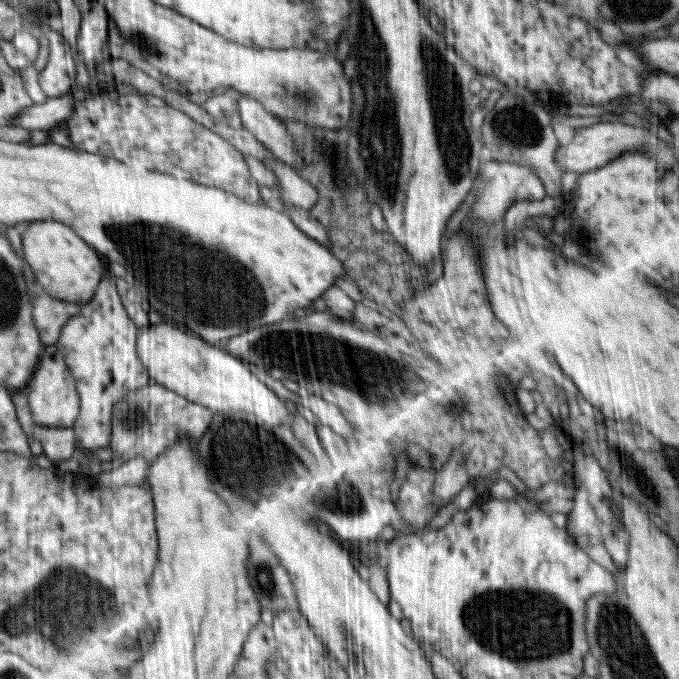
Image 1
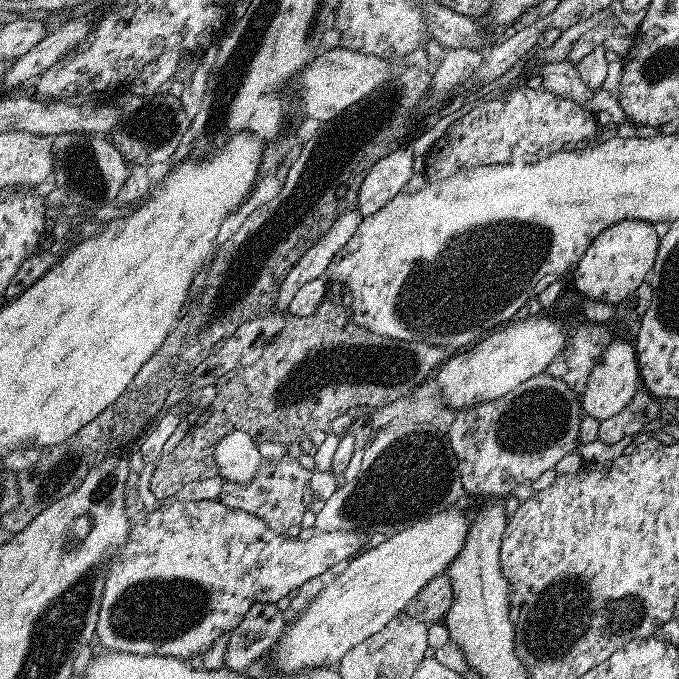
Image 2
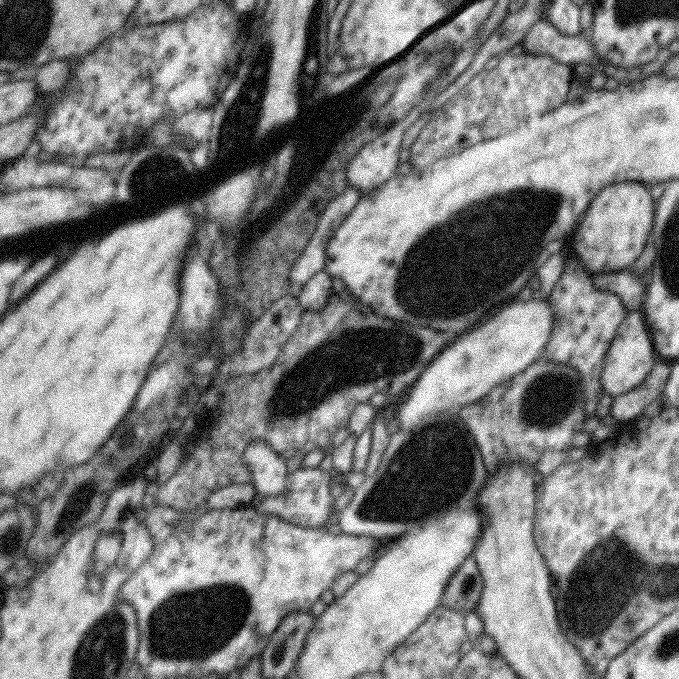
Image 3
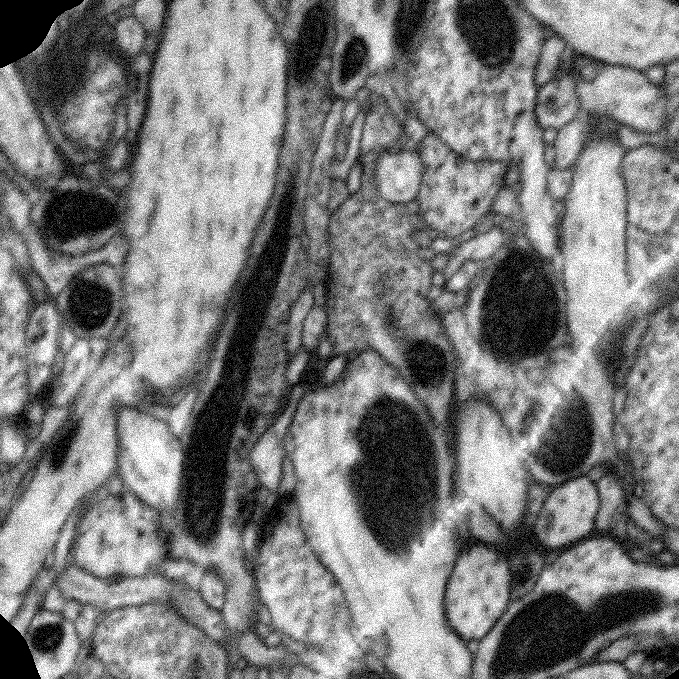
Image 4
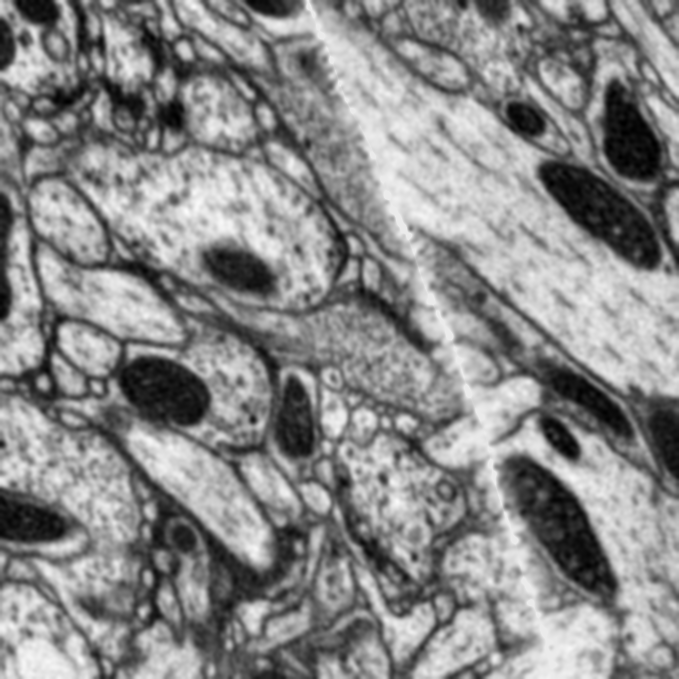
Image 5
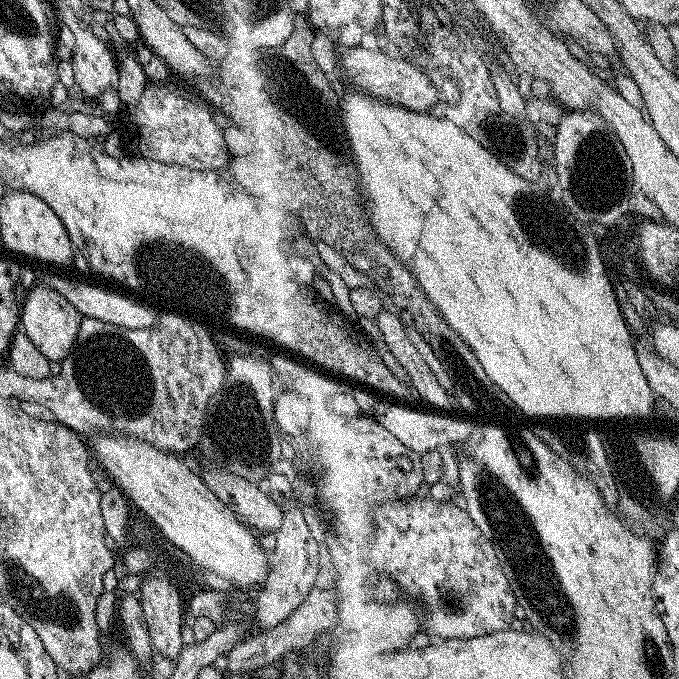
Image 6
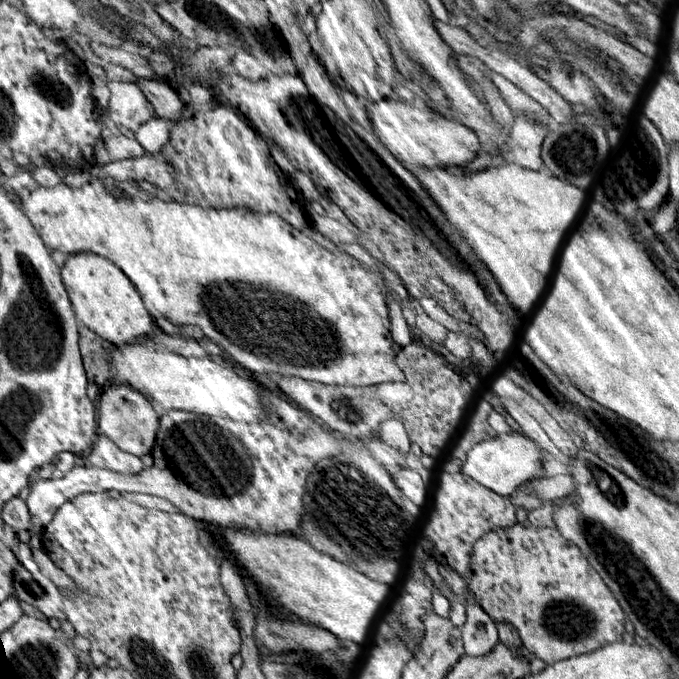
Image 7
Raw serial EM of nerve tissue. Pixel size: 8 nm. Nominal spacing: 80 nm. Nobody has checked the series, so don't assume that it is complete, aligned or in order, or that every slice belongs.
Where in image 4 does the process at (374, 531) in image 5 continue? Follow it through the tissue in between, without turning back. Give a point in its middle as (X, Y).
(455, 194)

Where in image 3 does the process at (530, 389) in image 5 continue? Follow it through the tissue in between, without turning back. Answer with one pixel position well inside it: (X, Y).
(268, 473)

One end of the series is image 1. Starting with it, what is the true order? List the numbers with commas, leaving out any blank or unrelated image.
1, 3, 2, 4, 7, 6, 5

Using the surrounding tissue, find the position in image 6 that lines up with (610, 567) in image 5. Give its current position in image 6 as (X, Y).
(562, 591)

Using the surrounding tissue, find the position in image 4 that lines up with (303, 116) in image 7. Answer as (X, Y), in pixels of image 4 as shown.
(212, 539)

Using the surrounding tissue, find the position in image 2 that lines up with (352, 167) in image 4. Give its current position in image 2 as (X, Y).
(197, 420)

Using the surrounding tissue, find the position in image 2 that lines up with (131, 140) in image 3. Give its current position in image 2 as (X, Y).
(125, 85)

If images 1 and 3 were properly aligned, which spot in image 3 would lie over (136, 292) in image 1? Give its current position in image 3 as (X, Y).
(539, 267)

